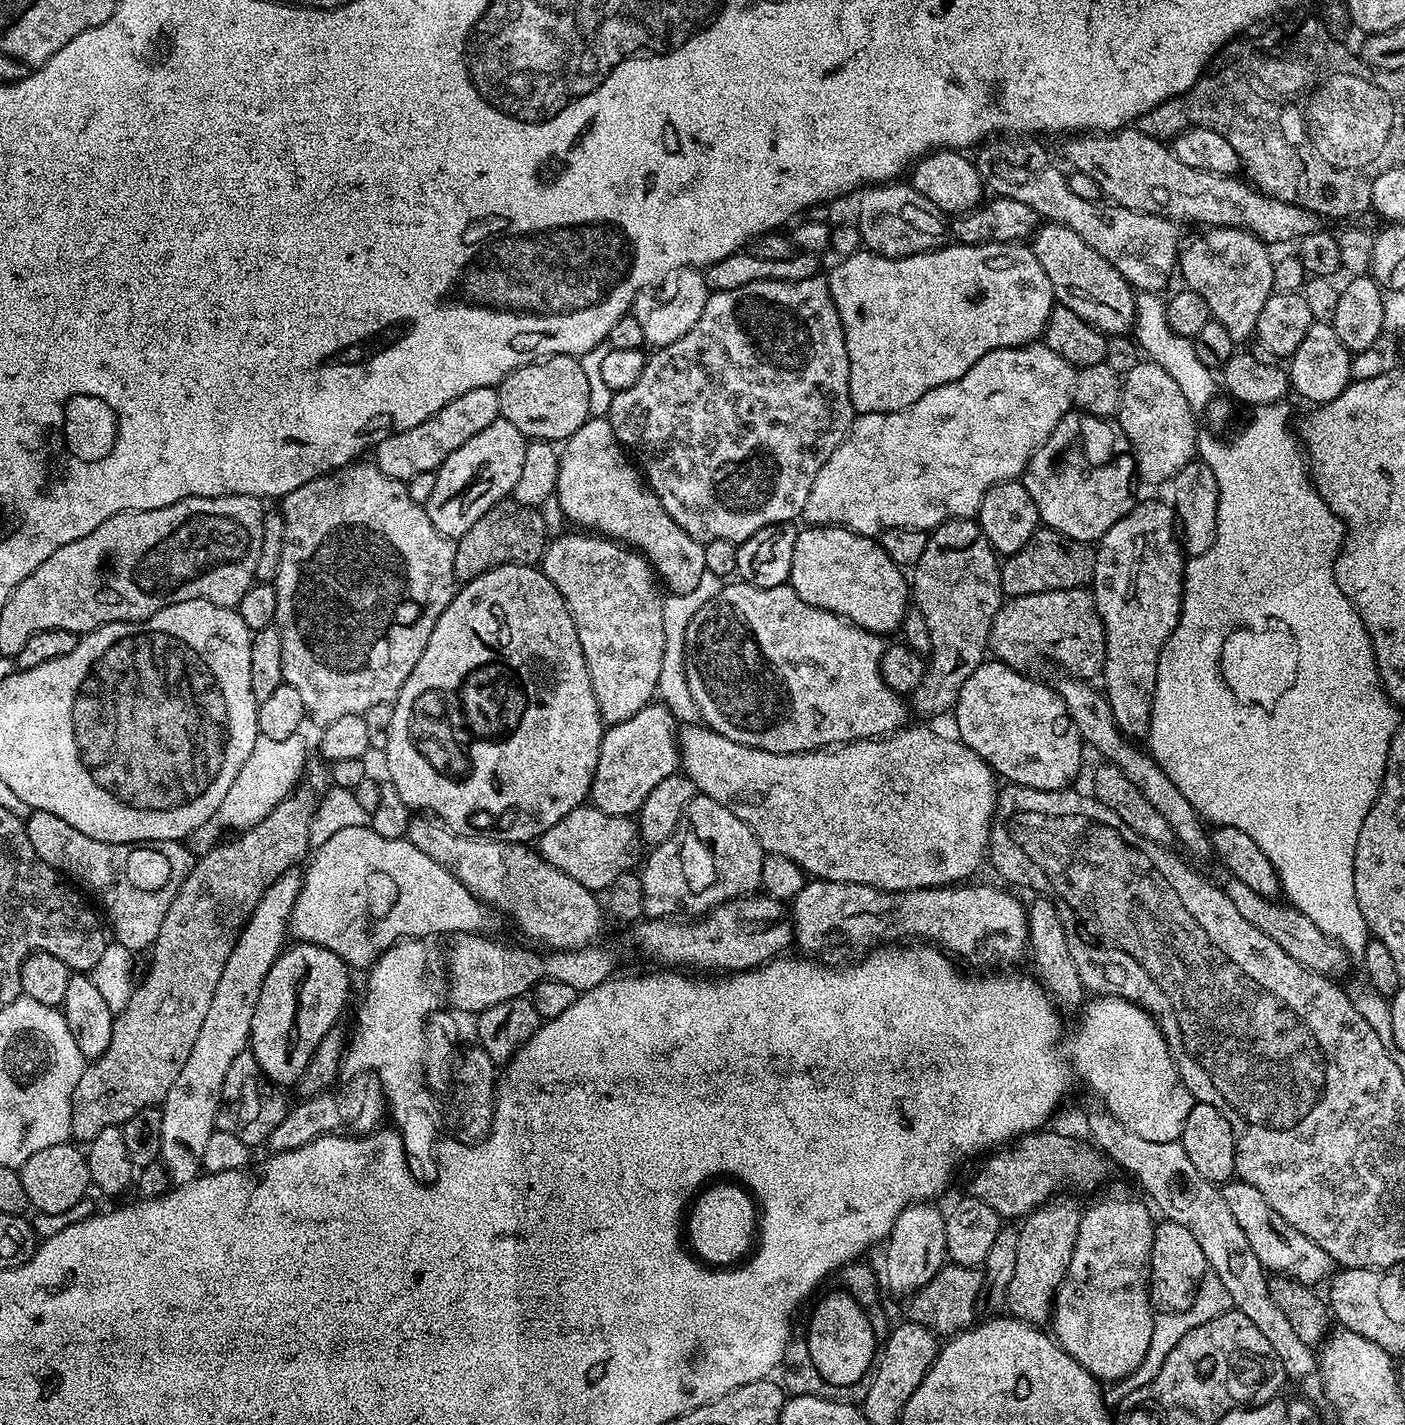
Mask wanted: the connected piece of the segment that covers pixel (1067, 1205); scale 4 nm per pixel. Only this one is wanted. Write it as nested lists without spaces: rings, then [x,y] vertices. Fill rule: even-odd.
[[[1072,1194],[1053,1196],[1025,1216],[1018,1228],[1018,1262],[1014,1265],[1014,1278],[1010,1278],[1006,1308],[1016,1319],[1033,1326],[1049,1323],[1056,1290],[1064,1280],[1064,1271],[1070,1266],[1074,1254],[1082,1204],[1068,1195]]]

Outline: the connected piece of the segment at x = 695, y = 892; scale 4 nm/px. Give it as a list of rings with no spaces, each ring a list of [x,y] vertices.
[[[697,794],[686,806],[674,834],[651,849],[644,872],[639,873],[644,895],[644,916],[648,918],[700,918],[728,900],[755,893],[761,887],[762,864],[766,855],[760,840],[726,806],[714,798]]]

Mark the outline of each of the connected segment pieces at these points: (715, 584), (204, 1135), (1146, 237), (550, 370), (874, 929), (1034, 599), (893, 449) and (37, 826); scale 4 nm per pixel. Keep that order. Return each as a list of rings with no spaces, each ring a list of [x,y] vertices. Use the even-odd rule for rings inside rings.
[[[704,572],[698,586],[690,590],[690,594],[678,594],[677,592],[664,596],[662,606],[662,634],[666,634],[666,643],[662,649],[662,667],[658,674],[658,686],[656,696],[659,703],[665,704],[672,711],[672,715],[680,722],[696,722],[700,720],[700,711],[690,698],[690,686],[686,682],[686,666],[684,665],[684,639],[686,638],[686,626],[690,626],[690,618],[698,614],[700,607],[714,594],[718,594],[722,587],[721,577]]]
[[[293,870],[282,874],[278,878],[278,882],[274,882],[266,890],[266,894],[262,894],[262,898],[258,902],[258,906],[254,906],[254,910],[249,914],[248,919],[244,921],[244,927],[239,929],[236,937],[236,945],[230,950],[230,958],[226,958],[226,966],[222,966],[222,978],[218,978],[218,986],[214,986],[214,998],[210,998],[210,1010],[206,1010],[206,1018],[202,1018],[202,1030],[198,1030],[198,1038],[194,1042],[194,1046],[190,1046],[190,1058],[186,1058],[186,1066],[182,1066],[182,1071],[178,1073],[178,1078],[174,1078],[174,1086],[170,1086],[170,1090],[166,1094],[163,1104],[159,1105],[162,1114],[162,1146],[160,1147],[160,1160],[163,1163],[167,1179],[173,1185],[179,1186],[188,1184],[201,1175],[202,1169],[202,1150],[206,1150],[206,1142],[210,1139],[210,1134],[216,1131],[216,1111],[220,1105],[220,1095],[222,1094],[222,1082],[226,1082],[226,1070],[230,1070],[230,1062],[234,1062],[234,1058],[238,1058],[238,1054],[245,1051],[249,1047],[250,1037],[252,1035],[252,1023],[254,1022],[254,1006],[258,1006],[258,994],[262,994],[262,982],[266,978],[266,974],[270,970],[270,966],[280,957],[282,949],[285,947],[284,935],[287,937],[290,932],[290,921],[292,919],[292,911],[294,910],[294,902],[300,893],[300,885],[302,876],[299,871]]]
[[[992,138],[979,149],[980,160],[975,161],[975,166],[984,177],[987,191],[996,196],[1014,198],[1014,202],[1023,202],[1024,205],[1034,209],[1037,217],[1074,230],[1074,234],[1078,234],[1078,238],[1082,238],[1082,242],[1086,242],[1090,250],[1098,250],[1098,254],[1102,254],[1102,258],[1106,258],[1106,262],[1110,262],[1110,266],[1114,266],[1114,270],[1118,270],[1118,274],[1122,274],[1122,278],[1126,278],[1126,282],[1131,284],[1133,289],[1153,294],[1163,293],[1162,290],[1167,286],[1172,272],[1174,276],[1178,268],[1178,249],[1182,244],[1181,225],[1177,221],[1168,219],[1167,216],[1135,212],[1104,198],[1087,200],[1074,194],[1074,190],[1070,190],[1068,185],[1066,172],[1052,161],[1051,154],[1036,140],[1039,139]]]
[[[545,356],[508,373],[498,385],[500,414],[506,422],[514,422],[528,440],[569,440],[592,416],[590,382],[574,356]]]
[[[809,879],[803,890],[790,901],[795,947],[800,947],[804,954],[820,954],[816,952],[822,951],[835,940],[849,940],[863,950],[873,946],[888,946],[893,942],[927,942],[939,946],[953,957],[976,956],[980,948],[984,948],[984,956],[988,960],[1018,959],[1029,947],[1026,905],[1018,897],[1011,896],[1007,887],[995,888],[992,884],[972,883],[976,882],[943,888],[915,888],[909,892],[884,892],[869,884]]]
[[[1087,587],[1070,590],[1050,590],[1049,592],[1031,592],[1025,596],[1013,596],[1005,599],[1004,605],[992,623],[990,652],[1002,664],[1009,664],[1017,670],[1027,669],[1027,664],[1035,660],[1053,660],[1067,675],[1077,680],[1092,682],[1104,671],[1104,627],[1096,613],[1096,600]]]
[[[1042,342],[1025,344],[1019,348],[999,348],[993,352],[987,352],[962,378],[954,382],[946,382],[918,398],[909,408],[903,408],[897,412],[866,412],[855,417],[852,429],[848,436],[826,458],[822,470],[814,478],[814,486],[810,486],[810,498],[806,498],[806,506],[802,517],[803,523],[808,526],[835,526],[849,528],[851,532],[857,532],[859,536],[879,537],[881,532],[888,528],[922,528],[931,530],[945,524],[948,520],[962,520],[972,518],[979,513],[982,498],[994,485],[1004,480],[1014,480],[1023,477],[1024,468],[1030,462],[1030,458],[1046,442],[1048,435],[1058,426],[1058,422],[1073,407],[1072,391],[1076,381],[1077,369],[1070,362],[1063,360],[1054,350],[1050,350]]]
[[[33,811],[26,823],[34,854],[38,854],[38,858],[55,872],[67,874],[85,893],[93,892],[104,903],[103,915],[106,920],[108,915],[107,923],[114,940],[131,954],[138,954],[143,948],[144,951],[151,949],[162,924],[144,924],[144,896],[140,896],[140,892],[128,884],[128,876],[124,876],[124,852],[128,852],[128,844],[111,844],[90,838],[82,834],[82,830],[74,830],[74,826],[62,822],[58,814],[49,812]]]

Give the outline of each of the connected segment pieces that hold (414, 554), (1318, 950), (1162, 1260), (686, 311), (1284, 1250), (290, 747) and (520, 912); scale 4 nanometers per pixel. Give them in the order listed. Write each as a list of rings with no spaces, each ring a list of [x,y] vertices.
[[[353,462],[344,465],[343,468],[335,469],[335,471],[325,472],[324,475],[314,478],[310,482],[306,482],[302,486],[298,486],[298,490],[290,490],[279,501],[278,510],[282,514],[282,518],[286,522],[286,538],[282,546],[282,558],[278,562],[278,570],[276,571],[275,585],[278,594],[278,610],[276,611],[275,628],[280,632],[282,638],[282,674],[284,675],[284,683],[294,686],[294,690],[298,690],[298,694],[302,698],[302,706],[304,707],[307,719],[312,720],[317,726],[323,726],[334,722],[334,718],[343,718],[345,714],[363,714],[366,710],[370,710],[370,706],[378,706],[379,704],[392,704],[396,696],[402,690],[402,686],[406,682],[406,678],[410,678],[410,670],[414,670],[414,666],[418,666],[418,658],[422,658],[422,650],[426,650],[426,642],[430,642],[430,634],[434,630],[434,626],[438,622],[438,618],[442,614],[442,610],[446,610],[446,606],[450,606],[453,596],[458,591],[458,581],[454,574],[454,554],[456,553],[456,545],[449,537],[443,536],[434,526],[434,522],[430,522],[427,507],[418,502],[414,502],[414,498],[410,498],[410,490],[407,483],[402,480],[395,480],[386,474],[382,474],[382,470],[378,470],[375,463],[360,464],[364,462]]]
[[[1229,879],[1227,883],[1223,885],[1224,893],[1228,895],[1230,902],[1234,902],[1238,914],[1242,914],[1242,918],[1246,918],[1250,926],[1262,930],[1262,934],[1266,934],[1270,942],[1278,942],[1278,946],[1282,946],[1282,950],[1286,950],[1286,954],[1290,954],[1294,962],[1329,978],[1335,977],[1335,972],[1343,970],[1344,960],[1346,961],[1344,947],[1335,944],[1326,934],[1322,934],[1322,930],[1318,930],[1318,926],[1314,926],[1314,922],[1310,922],[1306,914],[1302,914],[1287,902],[1250,890],[1250,886],[1245,886],[1243,882]]]
[[[1161,1219],[1154,1230],[1154,1246],[1150,1254],[1150,1278],[1148,1295],[1157,1313],[1190,1310],[1198,1294],[1198,1286],[1209,1271],[1209,1265],[1202,1248],[1190,1230],[1174,1221]]]
[[[679,268],[651,288],[642,289],[632,303],[631,315],[636,316],[642,326],[645,345],[653,349],[665,348],[670,342],[678,342],[682,334],[690,334],[698,318],[702,318],[702,310],[706,310],[709,295],[704,273],[698,268]]]
[[[1229,1182],[1223,1185],[1222,1191],[1251,1249],[1258,1254],[1260,1263],[1269,1273],[1289,1276],[1309,1286],[1319,1285],[1319,1280],[1327,1281],[1333,1275],[1330,1254],[1326,1254],[1322,1246],[1310,1242],[1306,1234],[1298,1234],[1298,1230],[1294,1230],[1294,1226],[1290,1226],[1290,1222],[1286,1222],[1286,1218],[1282,1218],[1282,1214],[1278,1214],[1278,1210],[1274,1210],[1274,1206],[1270,1206],[1270,1202],[1266,1202],[1252,1184]]]
[[[297,734],[290,738],[281,738],[277,742],[275,738],[257,736],[250,758],[246,758],[242,770],[238,770],[234,786],[226,790],[226,798],[222,798],[222,806],[218,806],[214,823],[205,824],[195,837],[197,849],[200,847],[200,850],[204,850],[209,847],[208,839],[216,832],[215,824],[220,828],[236,828],[232,830],[253,828],[255,824],[262,822],[262,818],[266,818],[266,814],[270,814],[270,810],[274,810],[274,806],[278,806],[278,802],[285,800],[294,791],[301,783],[310,760],[302,737],[303,735]]]
[[[416,814],[411,817],[406,839],[413,844],[426,858],[434,858],[438,866],[442,866],[470,894],[474,894],[489,909],[497,913],[505,912],[526,935],[532,940],[541,940],[548,944],[552,950],[575,950],[577,948],[587,948],[593,943],[592,940],[600,932],[600,927],[606,921],[606,913],[598,899],[597,893],[592,892],[582,882],[574,882],[570,874],[562,874],[554,866],[550,866],[542,859],[539,851],[528,844],[513,844],[511,840],[495,838],[496,840],[487,840],[484,834],[465,834],[463,832],[451,832],[446,825],[440,823],[435,818],[429,818],[424,814]]]

